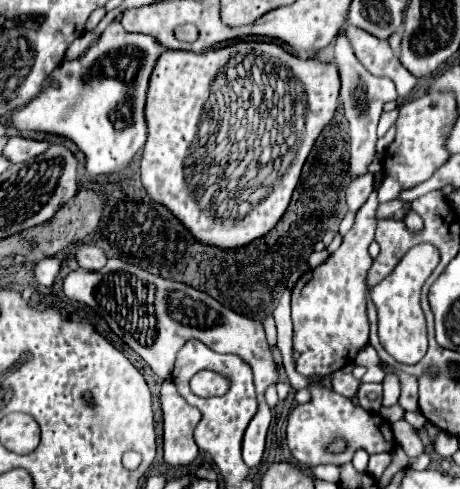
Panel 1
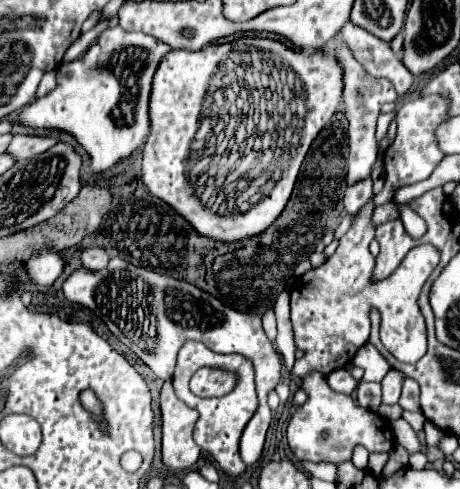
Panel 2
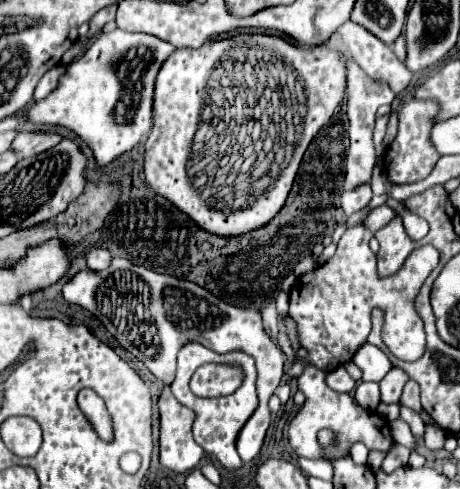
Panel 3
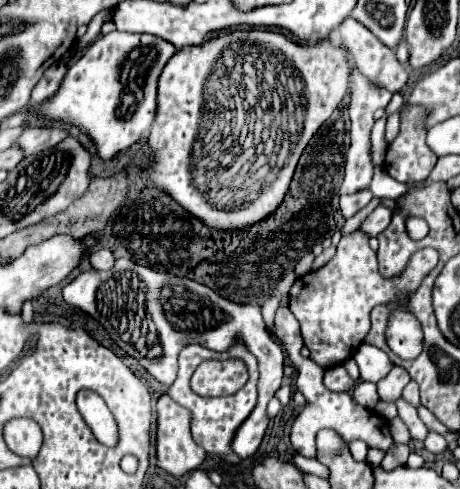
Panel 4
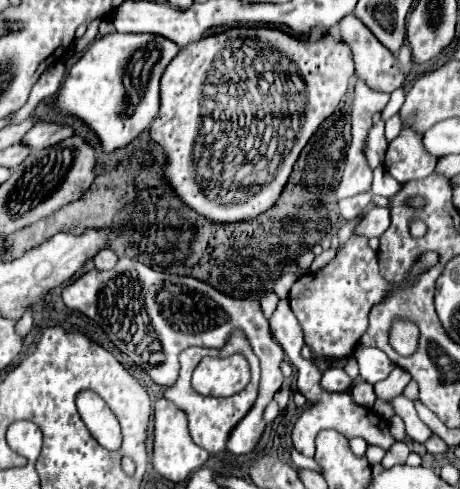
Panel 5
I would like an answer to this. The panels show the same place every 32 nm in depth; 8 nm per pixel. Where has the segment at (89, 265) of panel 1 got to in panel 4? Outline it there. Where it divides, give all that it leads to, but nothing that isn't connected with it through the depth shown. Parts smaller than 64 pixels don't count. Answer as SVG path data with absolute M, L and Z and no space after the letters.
M100 248L100 250L90 254L90 262L92 262L92 266L96 270L110 270L114 266L114 260L116 260L114 254L110 250L106 250L106 248Z

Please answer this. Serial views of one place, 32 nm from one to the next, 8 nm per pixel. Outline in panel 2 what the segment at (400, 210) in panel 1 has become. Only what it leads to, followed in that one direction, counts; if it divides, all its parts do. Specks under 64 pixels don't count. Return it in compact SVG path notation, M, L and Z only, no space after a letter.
M382 204L382 206L376 206L376 210L374 210L374 214L372 214L372 224L374 224L374 228L376 226L380 226L380 224L384 224L384 222L388 222L388 220L396 220L398 218L398 210L396 210L396 206L394 204Z

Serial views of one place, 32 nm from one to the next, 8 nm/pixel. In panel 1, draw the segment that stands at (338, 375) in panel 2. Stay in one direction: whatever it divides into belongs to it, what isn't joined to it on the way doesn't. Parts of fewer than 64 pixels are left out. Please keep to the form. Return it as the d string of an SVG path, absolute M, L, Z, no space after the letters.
M342 370L334 372L330 378L332 378L332 390L342 396L348 396L348 398L352 398L360 386L360 380L356 380L352 374L342 372Z

